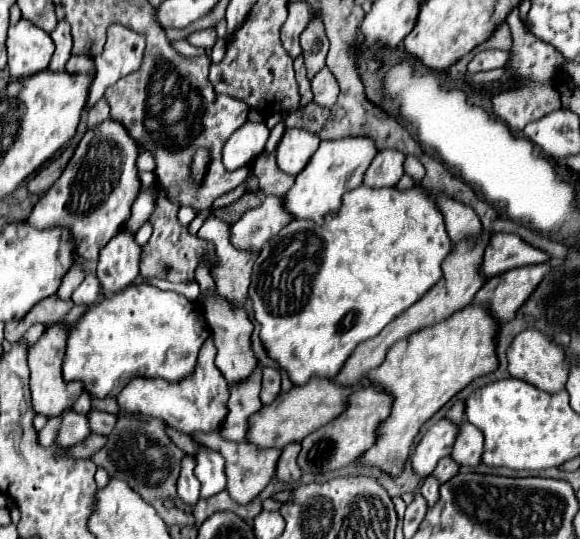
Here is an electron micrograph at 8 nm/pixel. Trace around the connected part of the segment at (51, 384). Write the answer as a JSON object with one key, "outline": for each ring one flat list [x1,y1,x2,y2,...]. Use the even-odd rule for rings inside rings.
{"outline":[[50,324,48,330,40,336,40,340,30,348,28,354,28,366,30,366,30,392,32,392,32,402,34,402,34,410,38,414,46,414,50,418,58,416,62,410,66,410,68,406,72,406,78,396,84,392,84,384,82,382,66,382,62,378,62,362,64,362,64,354,66,354,66,338,70,334,70,326,68,324]]}

